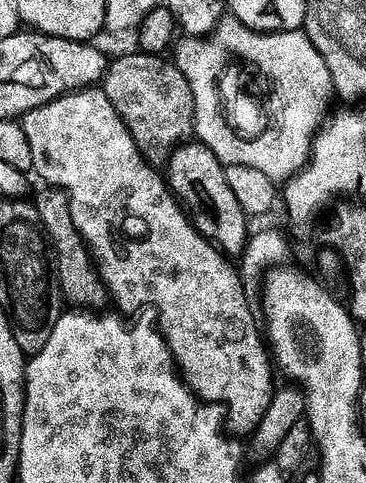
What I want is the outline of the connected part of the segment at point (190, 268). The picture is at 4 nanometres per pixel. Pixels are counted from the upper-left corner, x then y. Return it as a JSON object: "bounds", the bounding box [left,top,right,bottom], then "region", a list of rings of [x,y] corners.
{"bounds":[21,87,277,434],"region":[[[92,87],[81,89],[78,93],[67,93],[64,97],[57,98],[56,101],[51,101],[47,105],[29,111],[21,118],[21,124],[25,135],[29,138],[29,147],[33,147],[34,176],[39,176],[41,180],[45,181],[43,183],[46,183],[50,188],[59,189],[65,193],[71,201],[73,222],[83,240],[86,241],[91,256],[94,258],[95,268],[97,268],[107,287],[110,300],[112,302],[115,300],[119,304],[117,306],[118,312],[123,315],[132,315],[131,313],[137,312],[142,305],[152,305],[159,312],[157,328],[162,333],[163,338],[167,340],[167,345],[175,357],[176,366],[192,393],[199,398],[200,402],[223,406],[225,421],[232,434],[254,434],[255,428],[261,423],[261,419],[265,419],[265,411],[269,411],[269,403],[275,398],[277,382],[275,382],[274,375],[271,374],[272,362],[269,358],[268,348],[265,346],[265,337],[261,332],[260,322],[259,325],[255,322],[255,313],[251,310],[250,303],[247,302],[246,291],[243,290],[244,278],[241,276],[240,270],[238,268],[235,270],[231,266],[234,264],[195,230],[195,226],[191,224],[191,218],[187,216],[183,206],[179,204],[178,197],[172,193],[170,184],[166,180],[163,182],[162,175],[155,170],[158,168],[143,156],[143,152],[137,147],[135,140],[131,138],[131,132],[125,127],[121,115],[117,115],[113,103],[109,103],[109,99],[103,93],[102,88]]]}

